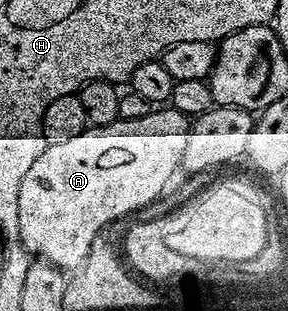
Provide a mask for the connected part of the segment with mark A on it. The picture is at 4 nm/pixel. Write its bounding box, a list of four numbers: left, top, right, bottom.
[18,106,190,270]

